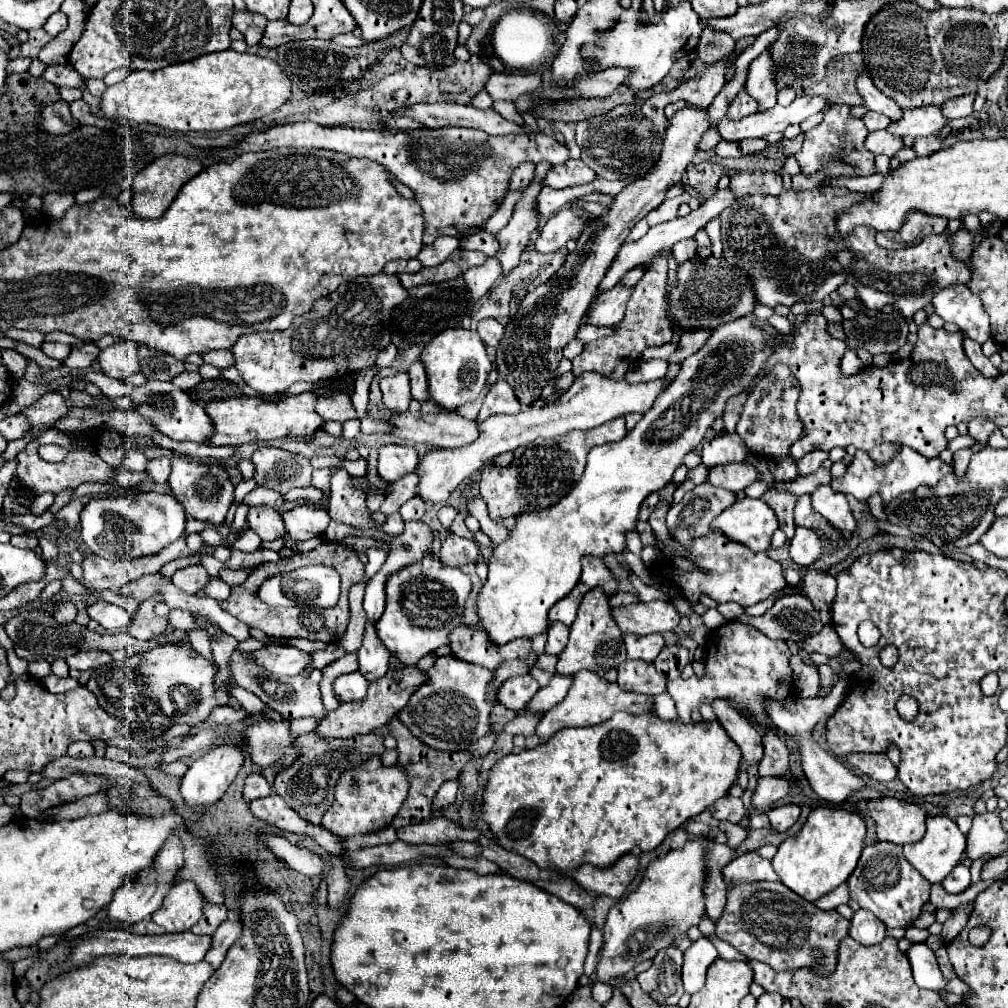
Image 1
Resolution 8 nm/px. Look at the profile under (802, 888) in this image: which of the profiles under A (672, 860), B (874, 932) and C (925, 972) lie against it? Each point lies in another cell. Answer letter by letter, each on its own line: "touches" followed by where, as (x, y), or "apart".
A: apart
B: apart
C: apart

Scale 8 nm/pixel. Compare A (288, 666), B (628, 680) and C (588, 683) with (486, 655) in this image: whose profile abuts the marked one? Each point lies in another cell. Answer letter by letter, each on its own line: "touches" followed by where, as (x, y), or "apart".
A: apart
B: apart
C: apart

